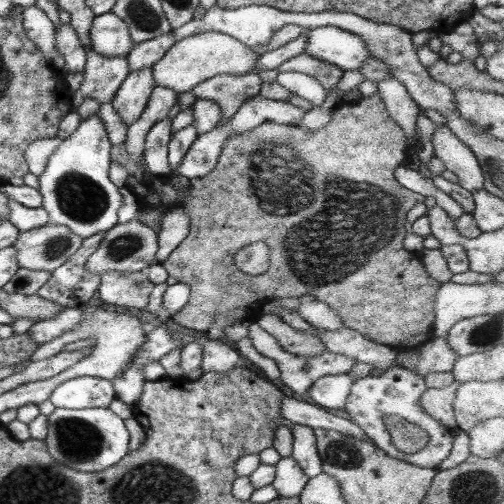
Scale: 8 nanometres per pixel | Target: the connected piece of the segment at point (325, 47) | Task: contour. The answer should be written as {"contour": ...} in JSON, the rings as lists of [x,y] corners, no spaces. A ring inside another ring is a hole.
{"contour":[[[336,27],[307,29],[304,53],[338,66],[342,70],[356,70],[371,56],[365,42],[355,34]]]}

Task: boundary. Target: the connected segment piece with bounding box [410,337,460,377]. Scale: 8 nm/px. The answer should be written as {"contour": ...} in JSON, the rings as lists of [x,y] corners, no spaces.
{"contour":[[[433,338],[426,343],[422,343],[417,347],[420,350],[420,360],[416,364],[416,368],[410,369],[416,371],[426,377],[432,372],[450,373],[454,370],[456,360],[460,358],[456,351],[450,349],[448,340],[444,338]]]}

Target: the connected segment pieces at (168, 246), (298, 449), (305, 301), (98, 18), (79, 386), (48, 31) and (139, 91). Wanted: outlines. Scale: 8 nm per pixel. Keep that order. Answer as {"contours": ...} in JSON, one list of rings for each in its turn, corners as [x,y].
{"contours":[[[[172,206],[165,212],[158,232],[159,247],[156,262],[166,260],[170,253],[181,244],[190,230],[190,217],[183,206]]],[[[293,424],[290,428],[293,434],[293,451],[291,458],[296,460],[300,469],[313,478],[324,473],[322,459],[317,451],[317,440],[314,431],[310,427]]],[[[310,294],[299,296],[297,313],[305,322],[316,326],[316,329],[324,329],[332,333],[344,327],[342,320],[330,306]]],[[[110,11],[95,15],[89,37],[91,49],[108,57],[127,56],[136,44],[128,25]]],[[[92,376],[66,380],[49,397],[55,408],[68,409],[109,408],[114,399],[116,396],[111,382]]],[[[36,5],[23,7],[23,27],[27,37],[39,46],[48,62],[63,72],[65,63],[55,47],[54,26],[47,14]]],[[[151,67],[131,70],[128,73],[111,102],[124,126],[130,127],[140,118],[156,85]]]]}

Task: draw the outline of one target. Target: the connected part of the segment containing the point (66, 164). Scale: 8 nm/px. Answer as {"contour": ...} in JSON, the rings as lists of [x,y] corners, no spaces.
{"contour":[[[98,115],[81,120],[79,128],[66,137],[48,159],[44,172],[38,176],[38,182],[43,196],[42,208],[49,216],[49,223],[67,226],[74,234],[83,239],[94,236],[99,232],[109,231],[118,222],[118,209],[122,206],[123,194],[119,187],[109,179],[111,165],[111,142],[109,141],[104,124]]]}

